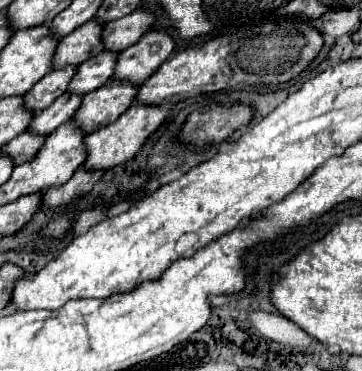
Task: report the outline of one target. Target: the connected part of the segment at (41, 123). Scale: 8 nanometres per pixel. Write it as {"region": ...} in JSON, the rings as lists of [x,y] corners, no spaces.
{"region":[[[62,94],[48,108],[44,108],[40,114],[34,116],[28,130],[36,134],[52,134],[52,130],[56,130],[60,124],[72,120],[72,116],[82,104],[82,98],[84,96],[76,98],[76,94]]]}

